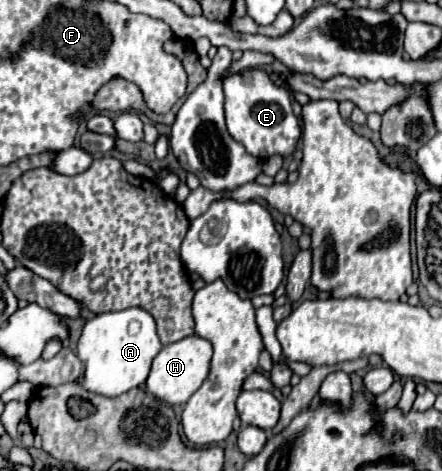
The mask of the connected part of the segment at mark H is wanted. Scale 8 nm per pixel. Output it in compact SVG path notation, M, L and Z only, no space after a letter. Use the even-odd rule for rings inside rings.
M187 336L179 342L173 342L169 346L163 346L163 350L155 356L151 374L145 382L145 390L153 396L157 396L161 402L171 404L171 406L183 406L191 394L203 384L203 380L209 374L209 362L213 356L213 348L207 340L199 336Z

